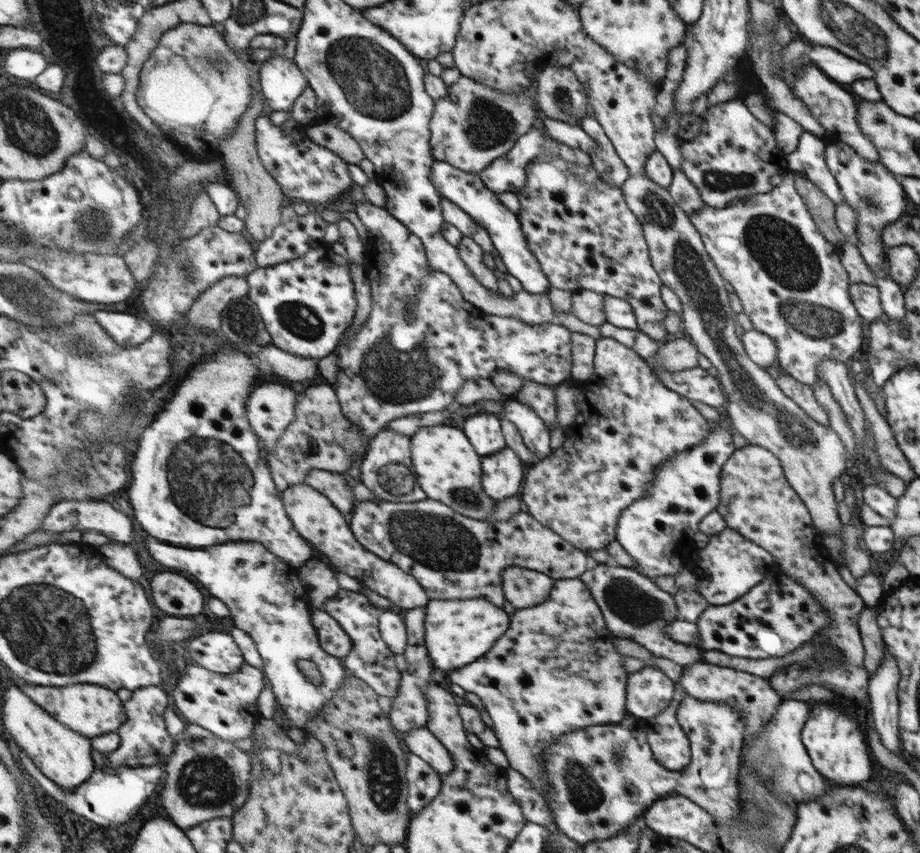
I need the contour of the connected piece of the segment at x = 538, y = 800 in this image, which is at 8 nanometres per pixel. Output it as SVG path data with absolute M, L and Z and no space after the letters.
M508 767L506 770L508 770L508 791L518 800L527 822L533 822L543 827L550 824L554 819L553 815L550 815L546 800L538 794L536 787L512 767Z

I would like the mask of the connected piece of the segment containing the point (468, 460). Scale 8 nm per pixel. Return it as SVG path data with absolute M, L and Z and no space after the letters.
M428 426L419 429L411 437L411 458L415 461L415 471L419 485L427 498L452 507L467 518L483 521L495 504L480 486L480 455L468 442L462 429L452 426Z

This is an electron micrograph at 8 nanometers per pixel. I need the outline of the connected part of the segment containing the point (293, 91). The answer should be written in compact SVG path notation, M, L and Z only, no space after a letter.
M276 52L279 56L274 56L263 64L259 64L259 76L261 91L267 100L267 104L274 110L290 110L296 104L296 100L306 92L306 88L311 87L308 76L290 58L284 56L284 52Z

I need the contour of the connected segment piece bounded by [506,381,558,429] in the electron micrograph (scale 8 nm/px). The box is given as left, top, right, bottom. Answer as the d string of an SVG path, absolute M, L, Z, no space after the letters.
M525 381L521 390L518 390L516 394L512 396L506 396L508 400L514 398L518 401L522 401L536 410L536 413L540 415L540 419L548 423L548 426L552 425L552 429L556 428L556 415L558 415L556 398L554 398L554 392L548 392L548 384L540 384L540 382Z

